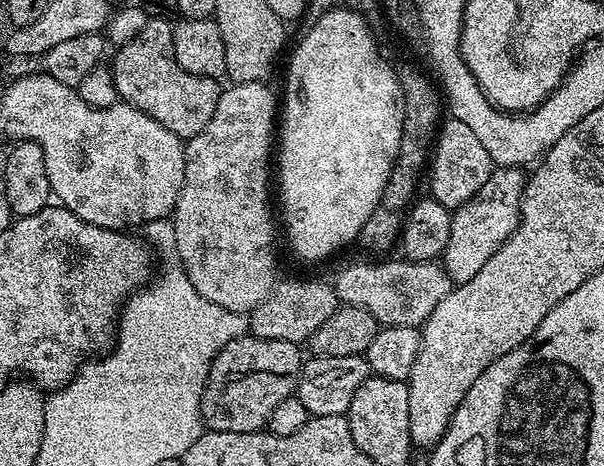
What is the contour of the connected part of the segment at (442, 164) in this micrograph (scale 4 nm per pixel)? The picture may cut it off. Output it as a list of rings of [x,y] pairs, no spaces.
[[[450,117],[439,126],[432,144],[428,176],[430,175],[429,194],[440,201],[440,205],[451,209],[464,205],[473,195],[480,193],[480,185],[488,181],[494,170],[496,165],[492,157],[488,157],[488,149],[480,145],[479,139],[474,136],[472,129],[468,129],[468,125],[464,125],[464,121]]]

